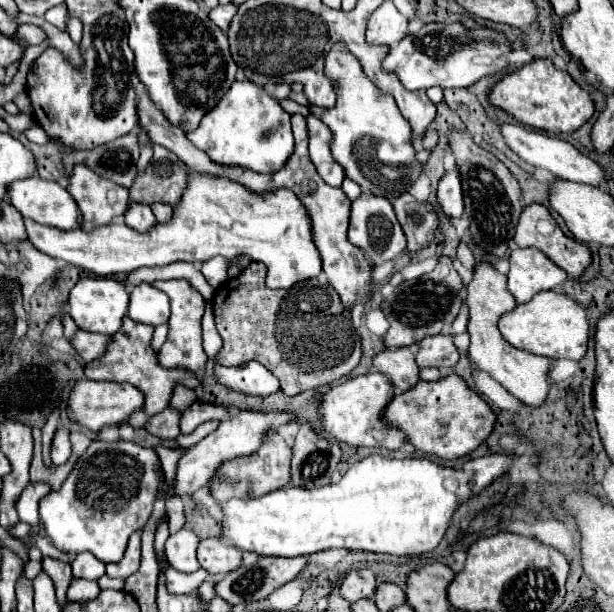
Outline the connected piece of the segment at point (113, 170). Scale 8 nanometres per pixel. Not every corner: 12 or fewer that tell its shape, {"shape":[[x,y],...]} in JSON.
{"shape":[[138,134],[66,154],[66,172],[86,162],[102,178],[132,186]]}

